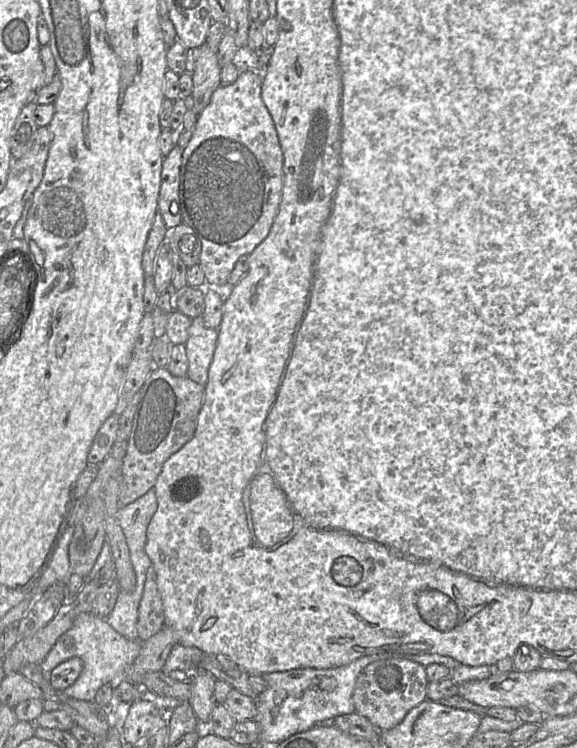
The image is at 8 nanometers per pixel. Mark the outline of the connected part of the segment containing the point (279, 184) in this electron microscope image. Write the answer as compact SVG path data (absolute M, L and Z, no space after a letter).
M242 69L238 79L230 85L220 85L212 95L208 106L198 115L195 129L183 150L180 170L180 209L182 223L191 227L201 242L200 266L206 277L206 285L221 287L228 284L228 278L241 256L249 255L268 236L279 211L283 189L283 155L272 117L265 106L262 96L262 73Z

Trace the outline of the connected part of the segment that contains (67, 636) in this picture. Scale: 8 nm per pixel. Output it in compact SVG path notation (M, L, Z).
M78 613L72 627L60 636L40 664L44 677L50 680L51 671L73 657L83 661L83 669L77 680L63 690L64 694L77 700L93 701L98 689L107 683L115 683L130 668L142 648L139 640L128 639L115 631L105 619L91 613Z

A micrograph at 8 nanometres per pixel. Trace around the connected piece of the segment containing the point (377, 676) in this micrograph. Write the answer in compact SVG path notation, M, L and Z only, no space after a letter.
M405 658L373 662L359 674L353 691L355 712L367 718L380 732L397 726L407 713L427 699L428 686L424 666Z

